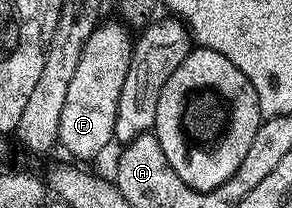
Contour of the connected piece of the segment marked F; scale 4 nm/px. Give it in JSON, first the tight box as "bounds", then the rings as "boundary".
{"bounds":[58,21,133,158],"boundary":[[[100,21],[93,36],[85,40],[85,49],[73,71],[73,80],[69,80],[65,108],[61,108],[58,145],[64,146],[75,158],[91,158],[101,153],[107,145],[112,145],[115,137],[117,104],[121,88],[125,88],[125,72],[129,72],[133,45],[132,31],[119,22]]]}

